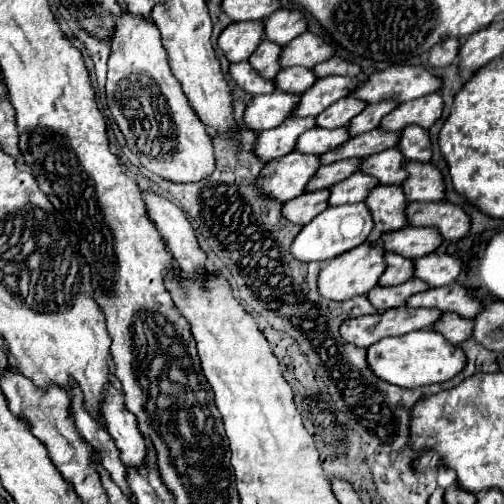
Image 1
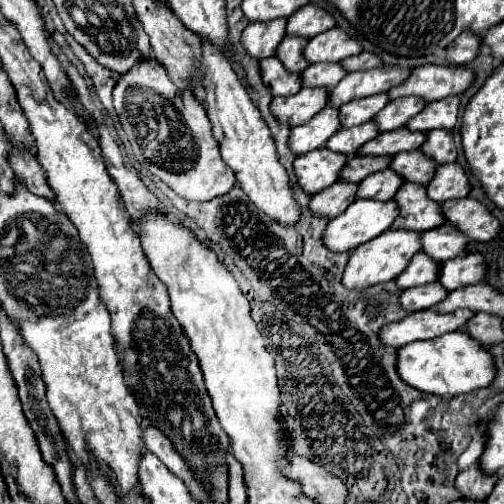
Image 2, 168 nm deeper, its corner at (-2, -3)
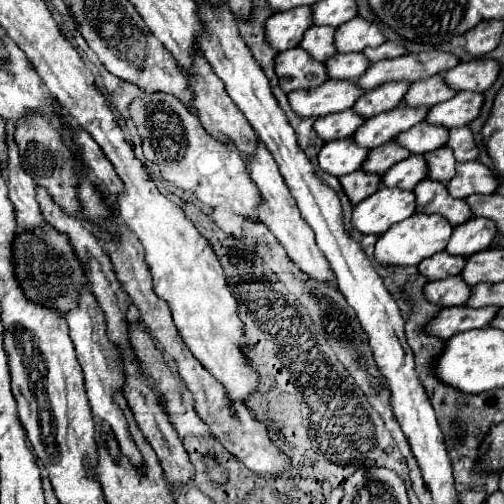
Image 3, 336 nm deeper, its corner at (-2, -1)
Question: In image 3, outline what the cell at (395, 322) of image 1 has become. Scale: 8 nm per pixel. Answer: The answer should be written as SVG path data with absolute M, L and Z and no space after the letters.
M467 305L445 307L427 325L427 333L441 337L441 339L449 339L449 337L469 331L469 329L483 329L489 325L491 317L495 317L497 311L499 309L495 309L495 307L481 307L481 309L471 309Z

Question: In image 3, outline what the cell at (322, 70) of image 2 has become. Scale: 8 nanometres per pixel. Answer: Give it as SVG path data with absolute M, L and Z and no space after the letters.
M337 53L325 65L331 79L355 81L367 71L367 65L371 63L367 61L367 57L363 57L363 53Z

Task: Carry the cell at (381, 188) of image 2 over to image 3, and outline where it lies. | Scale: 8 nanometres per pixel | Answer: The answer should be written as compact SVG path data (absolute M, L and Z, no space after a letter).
M411 155L407 157L407 161L399 161L399 165L393 165L383 175L383 185L411 191L425 177L427 177L427 161L423 161L423 155Z

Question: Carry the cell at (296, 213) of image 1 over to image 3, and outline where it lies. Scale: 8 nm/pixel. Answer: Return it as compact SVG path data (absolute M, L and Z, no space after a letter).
M355 171L349 175L343 175L341 185L347 193L347 197L351 199L351 203L359 203L363 199L367 199L371 193L375 193L381 185L381 175L373 175L373 173L365 173L365 171Z

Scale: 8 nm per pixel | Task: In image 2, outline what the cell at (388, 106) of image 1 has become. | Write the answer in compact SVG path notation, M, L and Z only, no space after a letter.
M399 97L399 99L389 101L383 107L383 111L379 111L373 123L379 127L379 131L399 129L399 127L405 127L407 121L413 115L417 115L423 107L425 107L425 101L419 97Z

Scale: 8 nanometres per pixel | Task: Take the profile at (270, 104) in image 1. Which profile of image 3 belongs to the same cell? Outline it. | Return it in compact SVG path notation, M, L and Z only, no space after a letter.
M329 79L327 83L315 89L291 91L289 103L293 111L301 117L321 117L327 113L351 109L361 95L363 95L363 89L359 89L355 81Z

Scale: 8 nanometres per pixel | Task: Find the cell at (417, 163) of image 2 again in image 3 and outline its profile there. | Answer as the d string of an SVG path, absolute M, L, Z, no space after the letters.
M443 147L431 153L425 153L427 165L429 165L429 179L433 181L451 181L451 177L455 175L455 157L453 157L453 149Z

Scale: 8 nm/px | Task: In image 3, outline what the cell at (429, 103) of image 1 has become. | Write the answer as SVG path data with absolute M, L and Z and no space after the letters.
M459 91L453 99L431 107L425 121L435 123L435 125L443 125L447 129L463 127L479 117L483 103L485 103L485 97L481 93Z

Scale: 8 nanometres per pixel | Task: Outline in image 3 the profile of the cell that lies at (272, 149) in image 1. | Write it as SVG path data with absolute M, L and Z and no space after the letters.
M347 109L347 111L329 113L325 117L319 117L315 121L315 131L325 141L335 141L335 139L351 137L363 123L365 123L363 117L359 117L353 109Z

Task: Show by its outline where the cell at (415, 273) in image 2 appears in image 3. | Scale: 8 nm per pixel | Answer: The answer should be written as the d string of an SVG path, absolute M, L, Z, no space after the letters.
M447 251L435 253L433 257L427 257L419 263L419 271L423 275L439 275L435 279L443 279L443 275L451 277L451 275L459 275L465 267L467 257L459 257L459 255L449 255Z

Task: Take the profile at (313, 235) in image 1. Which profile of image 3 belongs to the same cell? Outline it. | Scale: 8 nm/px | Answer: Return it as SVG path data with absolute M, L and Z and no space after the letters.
M381 187L377 193L355 205L353 225L361 233L383 235L391 225L415 213L415 193L405 189Z

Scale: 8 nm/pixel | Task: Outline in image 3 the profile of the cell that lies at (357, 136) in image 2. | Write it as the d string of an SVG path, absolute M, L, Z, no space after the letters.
M399 105L387 113L381 113L381 115L367 119L365 125L357 129L353 139L357 145L367 147L367 149L379 147L387 141L393 141L393 137L411 129L413 125L425 121L429 109L431 107L417 107L417 119L415 119L415 107Z

